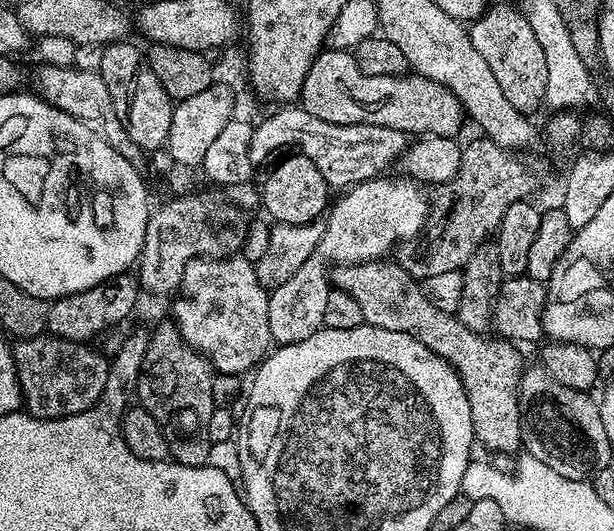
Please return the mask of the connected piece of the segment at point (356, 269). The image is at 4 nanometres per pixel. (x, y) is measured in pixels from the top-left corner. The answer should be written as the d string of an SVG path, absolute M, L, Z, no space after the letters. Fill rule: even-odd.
M377 260L374 262L350 262L347 264L336 264L330 270L330 282L335 289L347 292L353 300L358 300L362 307L362 316L369 326L386 328L390 332L406 332L414 334L416 339L430 352L442 356L455 368L456 374L462 380L466 400L470 408L470 420L472 421L472 432L477 443L480 442L489 452L512 454L519 451L522 446L520 437L520 375L526 369L524 358L519 354L513 343L499 336L485 336L476 334L466 324L457 320L455 314L442 312L430 300L426 300L424 287L417 279L413 278L399 261Z

